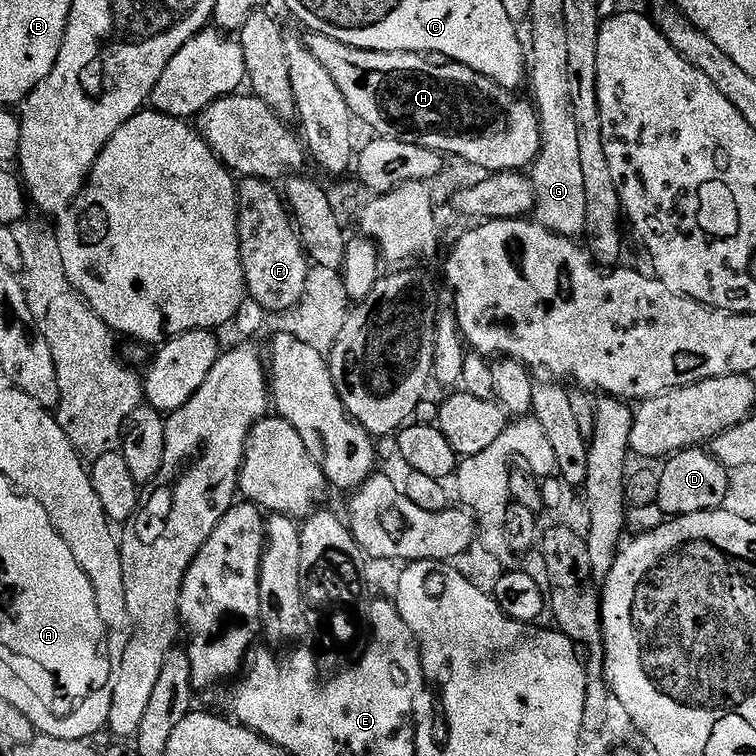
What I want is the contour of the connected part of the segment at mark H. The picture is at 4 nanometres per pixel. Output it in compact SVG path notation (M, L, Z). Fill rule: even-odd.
M308 32L306 43L310 54L314 54L314 58L318 58L318 62L322 62L322 66L326 66L326 71L330 74L330 78L334 78L334 82L338 82L338 90L342 90L342 98L346 98L353 117L359 123L361 120L362 123L369 124L376 131L373 133L380 136L403 138L403 140L410 142L414 146L426 146L430 150L447 154L449 157L466 159L470 163L476 163L478 167L492 174L527 169L540 152L540 122L535 107L528 100L528 104L524 100L519 100L516 97L517 93L515 91L498 86L490 78L486 78L482 74L470 70L464 64L437 62L435 59L429 58L427 55L419 52L379 52L378 50L366 50L365 48L346 46L346 42L338 42L338 38L330 38L321 32Z

